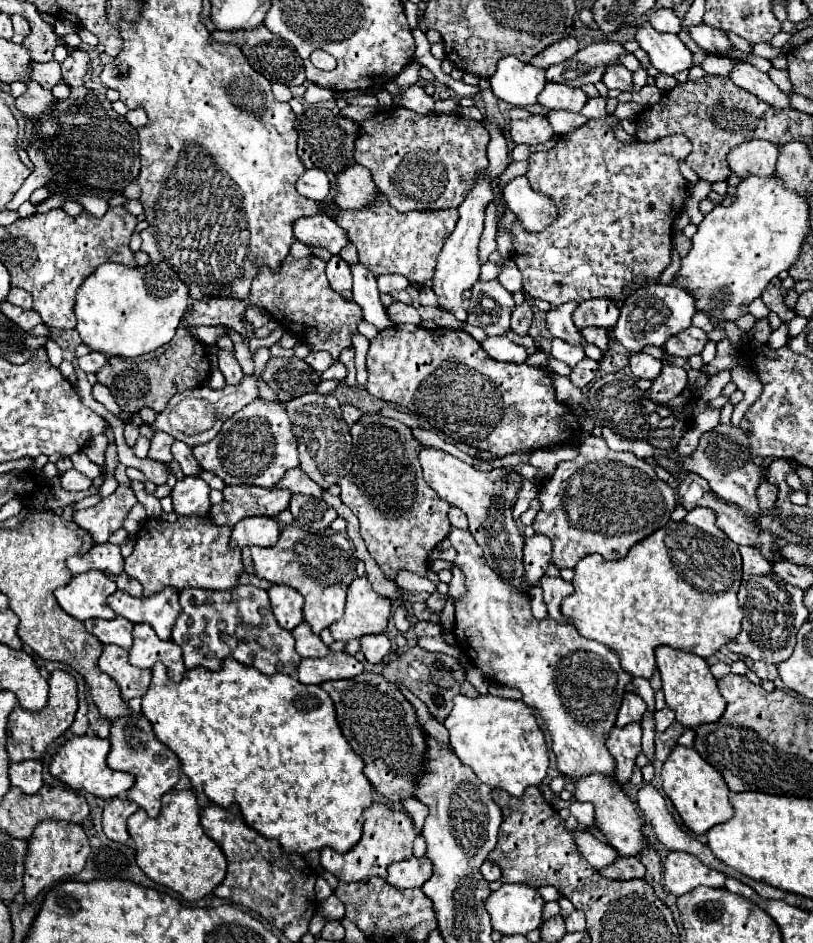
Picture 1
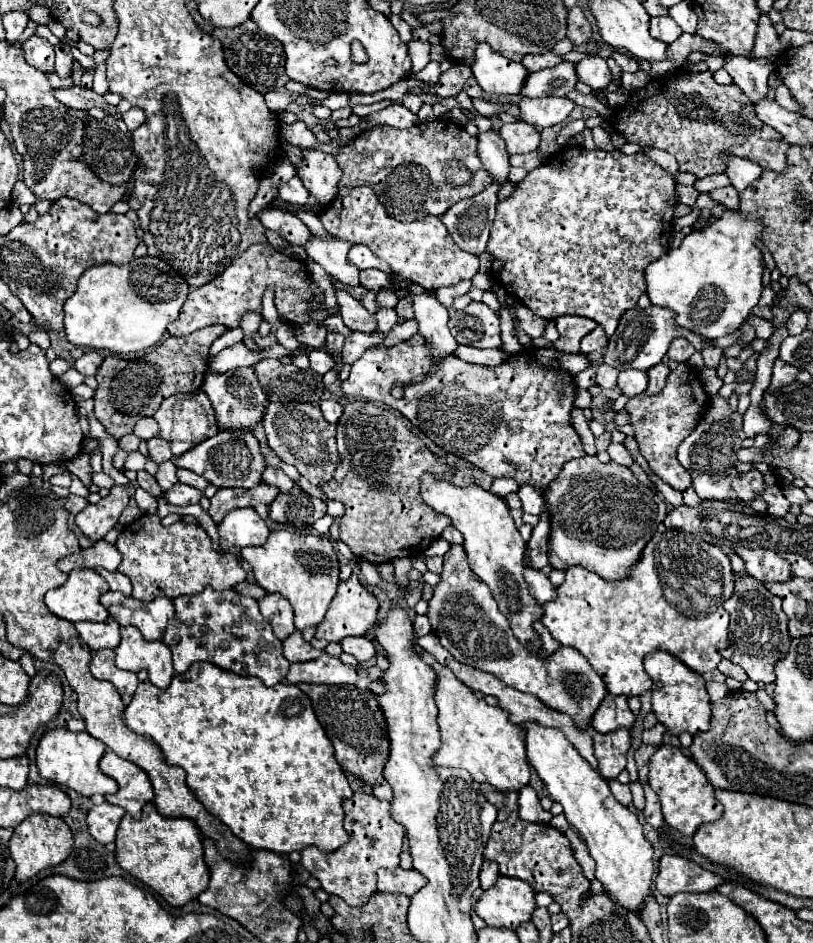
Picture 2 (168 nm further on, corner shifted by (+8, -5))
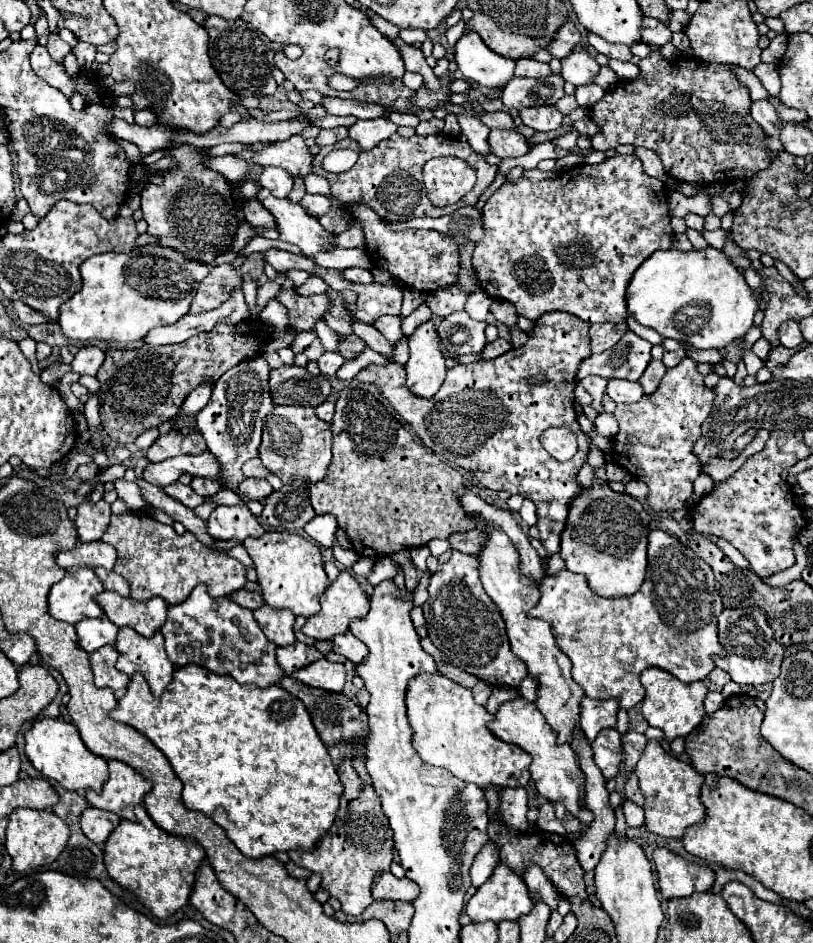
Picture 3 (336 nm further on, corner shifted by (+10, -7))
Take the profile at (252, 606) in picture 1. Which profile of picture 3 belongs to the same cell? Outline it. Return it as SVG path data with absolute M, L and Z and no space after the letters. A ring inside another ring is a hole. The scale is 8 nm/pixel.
M200 584L192 594L176 606L168 608L168 620L160 628L166 640L166 654L174 666L198 664L216 674L232 676L240 684L256 684L260 688L278 684L286 674L276 662L276 644L268 642L250 608L238 606L228 596L212 598Z

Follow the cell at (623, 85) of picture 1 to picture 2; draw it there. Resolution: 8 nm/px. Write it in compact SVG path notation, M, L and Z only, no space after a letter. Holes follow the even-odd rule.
M600 56L582 58L580 62L576 62L576 72L578 72L578 80L588 84L592 90L604 90L612 80L610 68L606 60Z

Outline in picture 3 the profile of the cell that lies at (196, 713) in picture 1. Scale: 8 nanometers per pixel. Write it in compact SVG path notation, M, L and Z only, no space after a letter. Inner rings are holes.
M186 664L182 668L176 668L172 682L168 684L168 688L164 690L162 698L154 698L148 682L144 680L144 676L140 672L136 672L126 688L126 694L118 700L116 710L110 712L110 718L122 724L128 724L132 728L136 728L138 732L142 732L144 736L148 736L154 746L158 746L166 758L170 760L176 776L182 780L184 790L182 790L182 800L184 806L188 810L198 810L204 812L206 816L210 816L218 826L224 828L224 832L228 834L228 838L238 846L238 850L248 856L248 858L264 858L264 856L272 856L276 852L290 852L290 850L316 850L320 838L324 834L330 832L334 818L336 818L336 810L338 810L338 798L342 794L342 782L338 778L338 772L332 764L332 758L328 754L328 748L322 744L322 740L318 738L316 728L312 726L310 714L306 712L304 704L292 696L288 690L284 690L282 686L270 686L270 688L258 688L256 684L238 684L232 676L218 676L210 670L206 670L204 666L198 664Z

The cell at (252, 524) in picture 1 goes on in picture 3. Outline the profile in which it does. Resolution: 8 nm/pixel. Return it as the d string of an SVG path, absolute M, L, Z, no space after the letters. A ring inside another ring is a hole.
M216 506L206 526L208 534L218 542L222 540L244 542L248 536L260 538L264 534L264 528L246 506Z

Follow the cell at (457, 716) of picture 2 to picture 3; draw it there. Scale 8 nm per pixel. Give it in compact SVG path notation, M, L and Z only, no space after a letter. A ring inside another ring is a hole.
M442 674L418 676L408 686L408 724L412 728L412 746L418 756L430 764L450 770L456 778L480 788L502 786L518 788L530 780L530 754L514 744L496 738L488 724L494 716L474 702L472 692Z

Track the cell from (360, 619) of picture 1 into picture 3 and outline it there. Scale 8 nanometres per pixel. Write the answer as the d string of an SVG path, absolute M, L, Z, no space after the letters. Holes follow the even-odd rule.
M342 570L338 580L328 586L320 598L322 610L312 616L302 632L314 640L332 640L350 630L350 622L364 618L370 608L370 598L360 588L354 574Z

